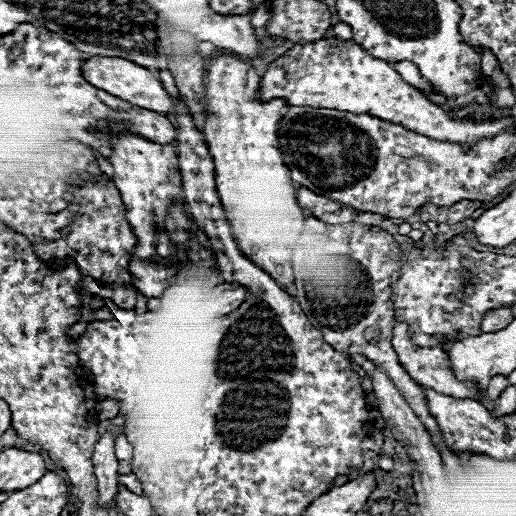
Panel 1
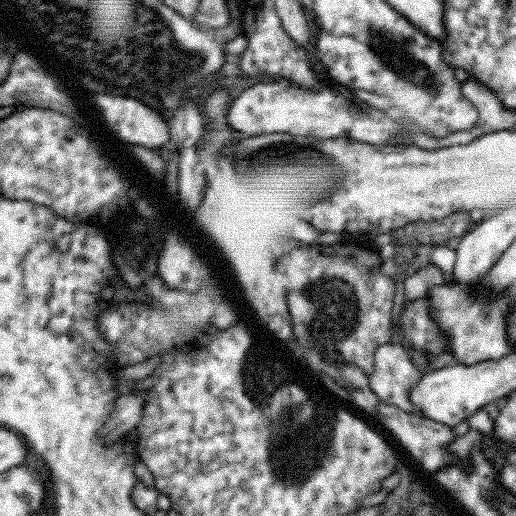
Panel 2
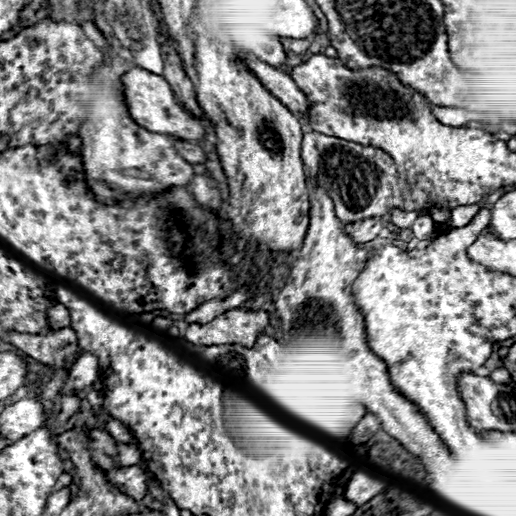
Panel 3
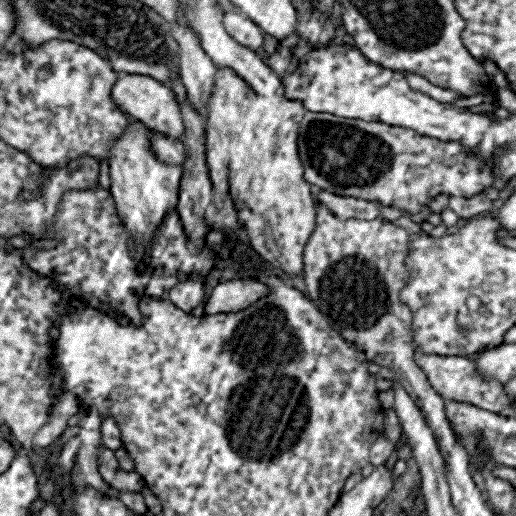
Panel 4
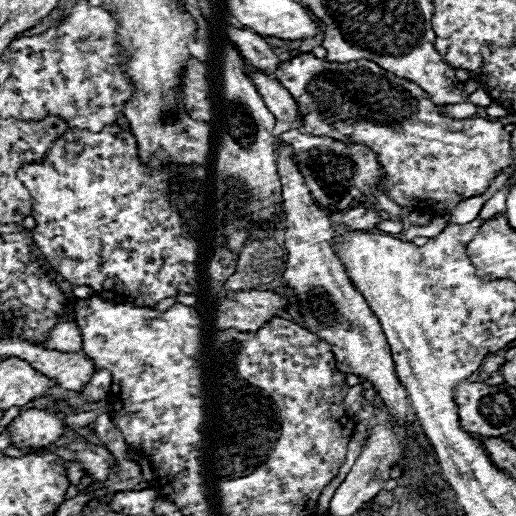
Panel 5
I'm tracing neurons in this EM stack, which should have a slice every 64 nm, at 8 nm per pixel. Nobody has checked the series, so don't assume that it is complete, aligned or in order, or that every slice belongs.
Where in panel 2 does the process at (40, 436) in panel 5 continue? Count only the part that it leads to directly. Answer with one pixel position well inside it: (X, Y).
(0, 451)

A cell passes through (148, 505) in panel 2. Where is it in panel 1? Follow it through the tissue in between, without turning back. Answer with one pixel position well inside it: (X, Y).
(136, 509)

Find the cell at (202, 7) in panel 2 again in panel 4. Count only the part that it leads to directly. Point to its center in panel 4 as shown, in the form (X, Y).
(244, 31)

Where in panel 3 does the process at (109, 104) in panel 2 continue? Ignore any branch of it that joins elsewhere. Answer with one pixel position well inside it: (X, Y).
(154, 107)

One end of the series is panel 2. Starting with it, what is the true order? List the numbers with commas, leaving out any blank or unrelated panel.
2, 1, 4, 3, 5

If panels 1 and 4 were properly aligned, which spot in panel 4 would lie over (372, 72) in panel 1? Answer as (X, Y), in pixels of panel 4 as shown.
(378, 84)

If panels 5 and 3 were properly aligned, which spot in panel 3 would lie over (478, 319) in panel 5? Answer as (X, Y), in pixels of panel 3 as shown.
(481, 314)

